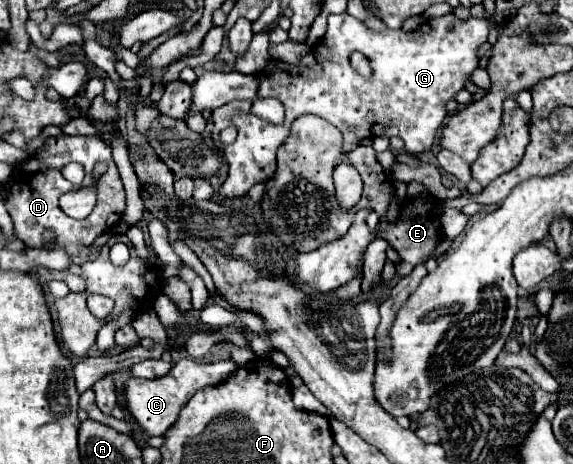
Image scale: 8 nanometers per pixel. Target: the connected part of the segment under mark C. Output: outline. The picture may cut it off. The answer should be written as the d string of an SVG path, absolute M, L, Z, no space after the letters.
M183 358L163 378L157 378L157 380L129 378L129 382L125 386L127 408L145 434L161 436L169 430L169 426L173 426L177 422L179 410L185 406L185 402L187 402L187 398L191 398L191 394L195 394L203 386L211 386L213 382L223 382L223 378L227 378L227 374L231 374L235 370L235 366L237 364L231 360L201 364L201 362L195 362L191 358Z

